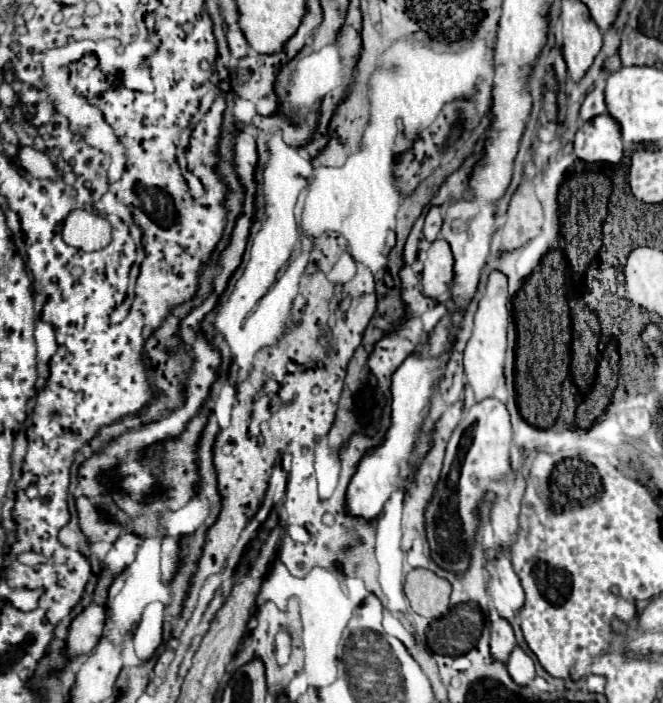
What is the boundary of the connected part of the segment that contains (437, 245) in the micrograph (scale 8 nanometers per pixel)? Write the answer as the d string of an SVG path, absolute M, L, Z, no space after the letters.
M435 240L427 252L421 272L421 290L423 296L441 300L453 282L453 256L445 240Z

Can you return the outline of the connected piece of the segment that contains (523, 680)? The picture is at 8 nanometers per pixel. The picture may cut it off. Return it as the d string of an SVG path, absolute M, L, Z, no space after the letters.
M515 646L507 662L507 672L517 686L529 686L529 682L535 678L535 664L519 646Z

